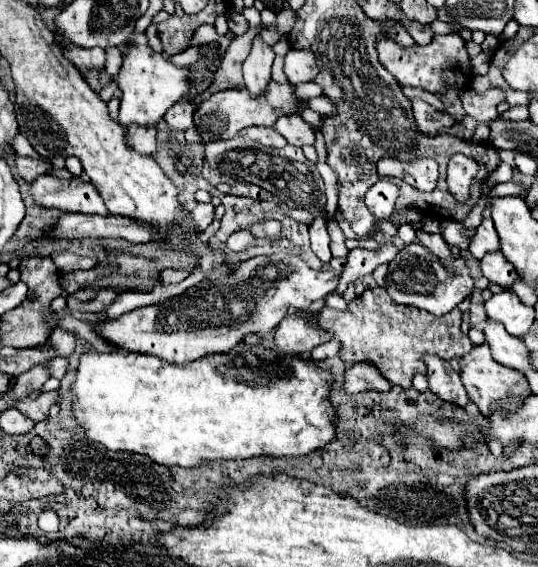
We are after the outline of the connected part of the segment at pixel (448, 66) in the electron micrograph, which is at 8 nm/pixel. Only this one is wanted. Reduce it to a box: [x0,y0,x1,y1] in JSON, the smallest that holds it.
[377,32,471,122]

